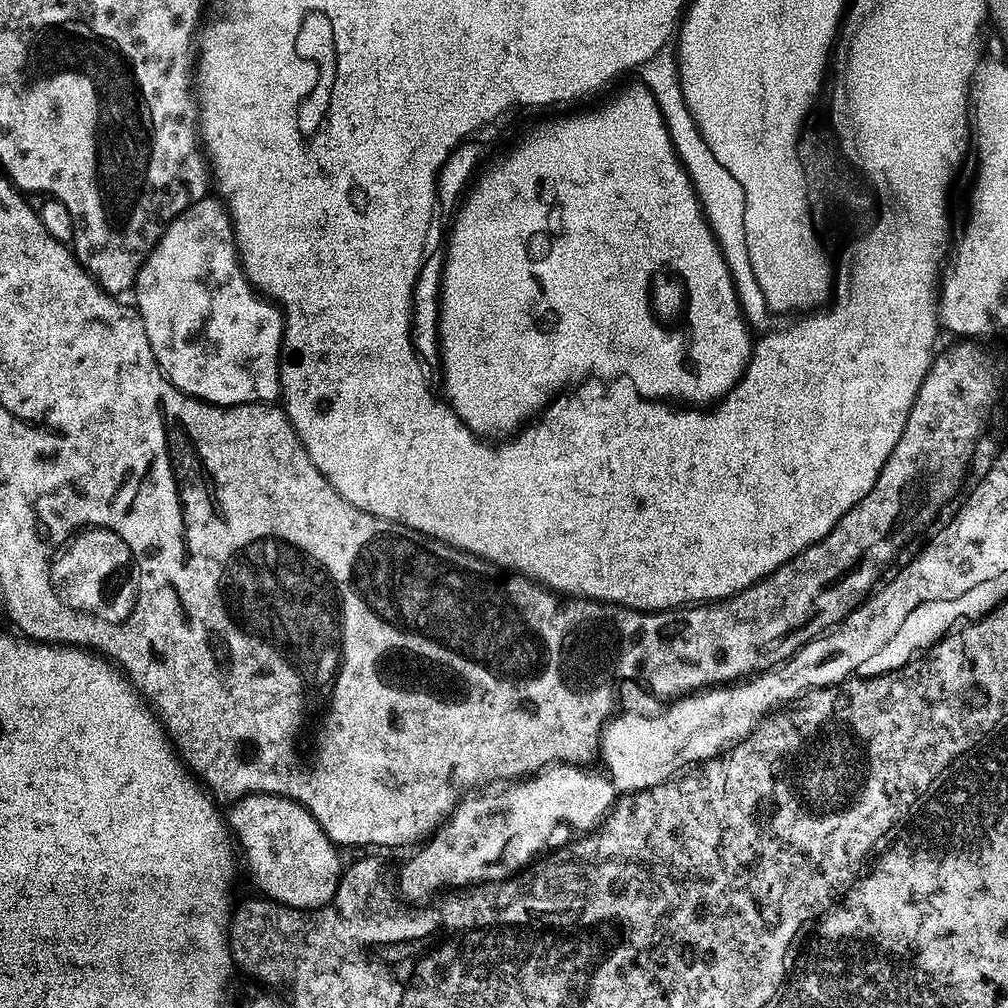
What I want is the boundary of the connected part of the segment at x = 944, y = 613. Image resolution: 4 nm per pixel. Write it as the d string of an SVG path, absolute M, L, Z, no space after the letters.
M971 587L957 593L950 599L930 600L916 606L908 617L901 623L899 631L895 633L892 642L886 644L880 652L868 656L860 664L854 666L855 675L859 679L868 679L874 676L883 676L888 672L899 671L918 654L927 651L944 635L947 635L958 623L978 620L989 611L982 608L982 598L972 594Z

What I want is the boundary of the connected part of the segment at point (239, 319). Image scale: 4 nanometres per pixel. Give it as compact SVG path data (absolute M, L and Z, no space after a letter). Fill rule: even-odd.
M205 198L189 203L187 210L169 224L162 238L152 247L151 254L144 259L144 265L136 276L134 293L134 307L140 313L142 322L146 326L146 338L150 338L150 346L154 350L154 358L160 363L160 370L179 392L188 396L195 396L197 400L204 400L208 404L254 404L257 402L276 402L280 395L280 357L282 355L282 341L284 338L284 317L277 305L262 299L254 291L240 266L236 242L232 234L232 222L228 218L225 207L215 199Z

